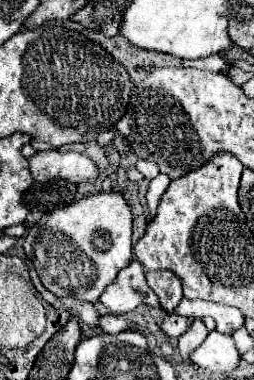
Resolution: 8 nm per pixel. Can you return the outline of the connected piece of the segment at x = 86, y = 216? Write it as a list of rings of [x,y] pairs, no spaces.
[[[88,192],[80,200],[74,200],[68,206],[62,206],[50,214],[44,214],[34,226],[28,228],[24,238],[24,252],[34,262],[38,276],[46,290],[54,296],[74,296],[78,300],[96,302],[104,288],[114,282],[118,270],[128,266],[132,260],[132,208],[128,198],[122,192]]]

